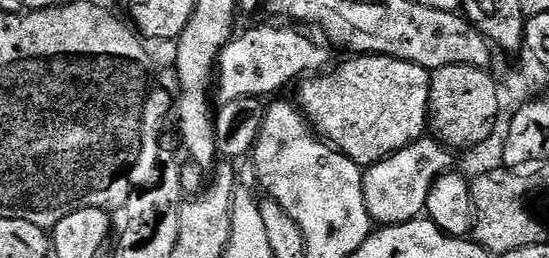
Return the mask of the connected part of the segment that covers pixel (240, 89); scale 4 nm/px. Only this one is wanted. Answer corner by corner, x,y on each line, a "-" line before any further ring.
259,25
244,33
242,30
221,51
217,66
217,97
220,102
250,97
267,99
282,94
279,92
286,85
294,86
328,68
326,65
331,61
332,50
326,44
318,45
309,34
302,33
307,32
302,28
279,25

